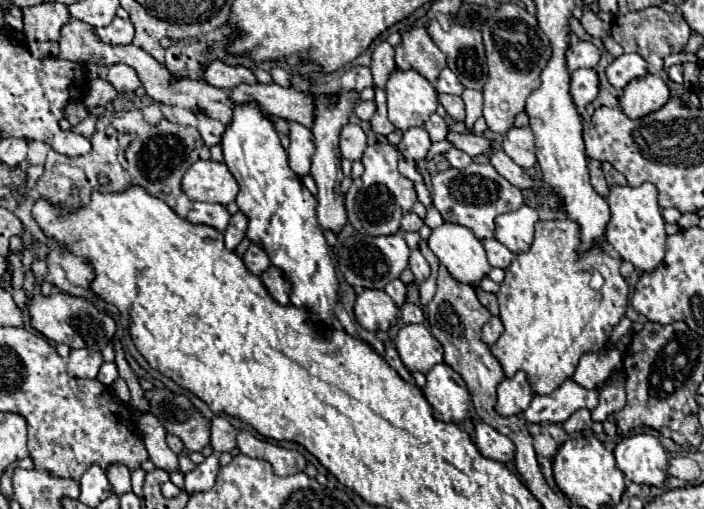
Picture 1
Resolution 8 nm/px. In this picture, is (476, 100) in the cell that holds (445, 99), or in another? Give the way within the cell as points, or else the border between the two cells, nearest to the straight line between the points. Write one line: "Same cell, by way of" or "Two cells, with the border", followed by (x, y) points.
Two cells, with the border (461, 96), (461, 98), (463, 98), (463, 102), (465, 103), (466, 108), (466, 118), (464, 121)

